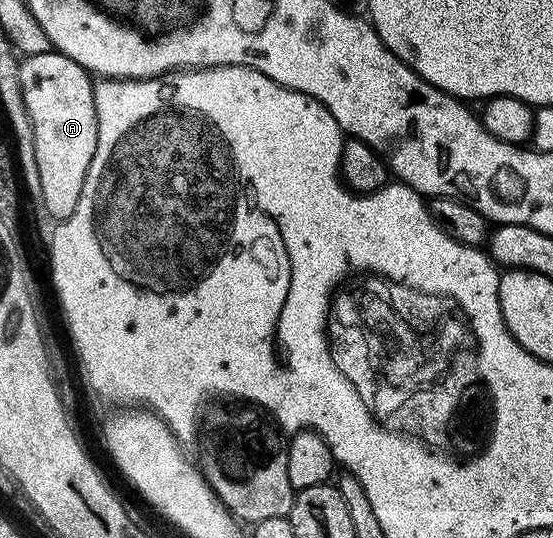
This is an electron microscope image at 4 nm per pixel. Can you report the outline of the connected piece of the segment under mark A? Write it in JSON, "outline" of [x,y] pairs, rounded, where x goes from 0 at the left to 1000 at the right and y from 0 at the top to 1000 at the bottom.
{"outline":[[[71,91],[36,115],[34,149],[45,203],[60,232],[74,366],[92,407],[112,411],[132,403],[132,388],[139,388],[139,374],[146,374],[154,322],[161,322],[161,307],[175,277],[179,214],[172,206],[168,147],[152,125],[139,121],[139,113],[118,106],[110,97]]]}

